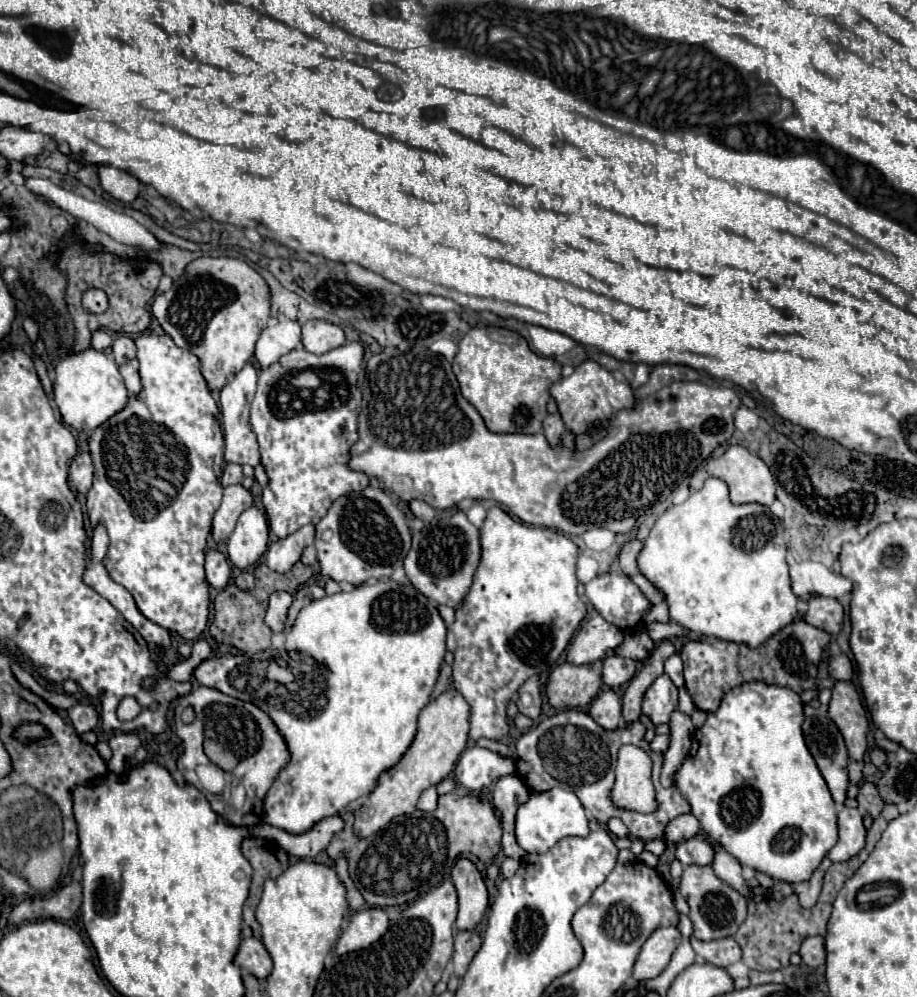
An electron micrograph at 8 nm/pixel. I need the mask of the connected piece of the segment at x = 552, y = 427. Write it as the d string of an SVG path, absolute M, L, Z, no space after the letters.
M559 413L549 415L549 417L543 421L543 435L545 435L545 439L549 441L551 447L559 447L559 445L561 445L563 433L565 433L565 425L563 425Z

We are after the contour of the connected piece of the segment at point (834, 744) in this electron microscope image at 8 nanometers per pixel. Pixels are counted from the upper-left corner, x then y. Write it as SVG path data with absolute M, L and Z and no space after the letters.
M805 717L803 735L807 749L811 751L823 779L829 785L829 791L835 803L845 801L847 793L847 747L837 729L837 725L829 717Z

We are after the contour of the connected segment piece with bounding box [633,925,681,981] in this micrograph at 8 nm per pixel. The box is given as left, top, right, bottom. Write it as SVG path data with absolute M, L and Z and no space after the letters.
M669 925L669 927L655 929L639 951L633 977L637 981L643 981L643 979L653 979L655 975L659 975L667 967L679 943L681 943L681 933L677 927Z

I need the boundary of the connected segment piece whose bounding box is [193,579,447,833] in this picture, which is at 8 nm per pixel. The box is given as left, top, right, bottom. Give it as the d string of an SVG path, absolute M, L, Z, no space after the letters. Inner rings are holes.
M371 581L371 583L363 583L359 585L355 591L341 591L341 593L335 593L335 595L327 595L323 599L317 599L317 601L311 601L307 607L303 607L295 619L295 625L291 627L291 631L287 633L287 641L281 649L281 653L275 653L269 657L269 651L261 653L261 655L221 655L221 657L209 657L205 659L203 663L199 663L195 669L193 669L193 677L197 683L205 685L205 687L211 687L211 689L217 689L225 695L231 695L235 699L241 699L241 701L247 701L247 703L253 703L257 705L261 711L265 711L273 723L277 725L279 733L283 735L285 743L287 743L287 749L289 749L289 763L281 769L281 773L277 775L277 779L273 781L271 789L267 791L267 797L265 797L265 821L273 827L279 827L279 829L285 829L289 833L305 833L307 829L311 829L317 821L321 821L323 817L329 817L329 815L335 815L339 811L345 809L347 803L351 801L357 801L359 797L363 795L369 795L371 789L375 787L379 775L387 769L387 767L393 767L401 755L407 751L407 747L411 745L413 737L415 737L415 731L417 731L417 715L419 711L429 703L429 697L431 697L431 691L433 691L433 685L437 681L437 675L439 675L439 667L443 663L443 655L445 655L445 633L447 633L447 627L443 623L443 619L439 617L439 611L437 607L433 605L431 599L427 599L425 595L421 595L419 591L415 591L415 597L413 597L413 585L411 583L395 583L395 581ZM273 661L279 669L285 669L291 679L285 679L285 681L279 681L279 679L269 679L267 677L267 663Z

